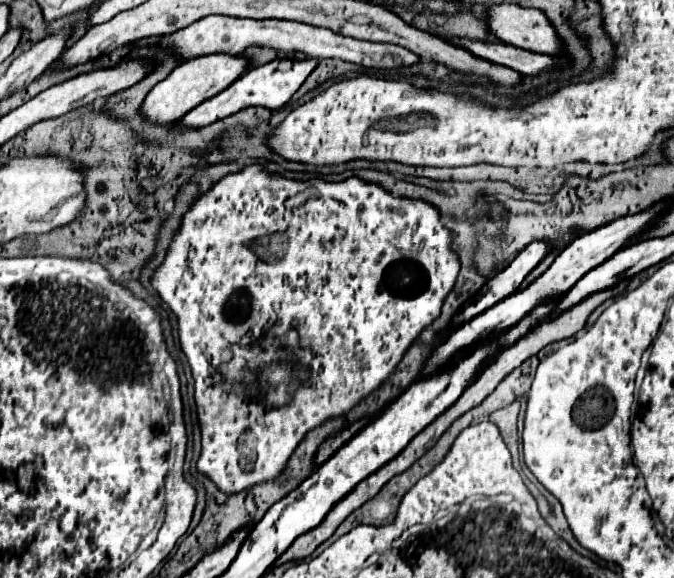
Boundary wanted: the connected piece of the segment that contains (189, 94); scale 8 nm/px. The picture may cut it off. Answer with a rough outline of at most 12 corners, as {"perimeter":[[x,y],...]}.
{"perimeter":[[212,53],[180,63],[140,107],[168,125],[244,71],[244,55]]}

